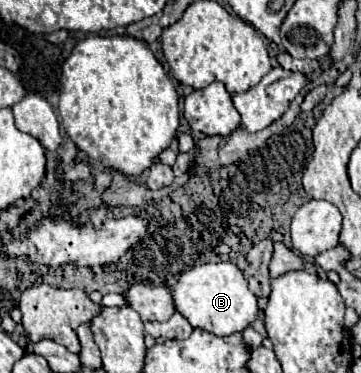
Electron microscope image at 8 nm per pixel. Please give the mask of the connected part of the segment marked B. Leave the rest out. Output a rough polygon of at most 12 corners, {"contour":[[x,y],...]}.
{"contour":[[231,262],[199,264],[171,288],[175,310],[215,336],[257,318]]}

